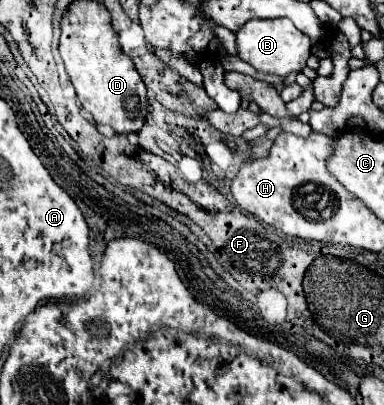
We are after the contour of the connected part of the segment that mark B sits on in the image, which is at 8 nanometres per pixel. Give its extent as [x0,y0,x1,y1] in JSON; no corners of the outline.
[238,18,312,76]

